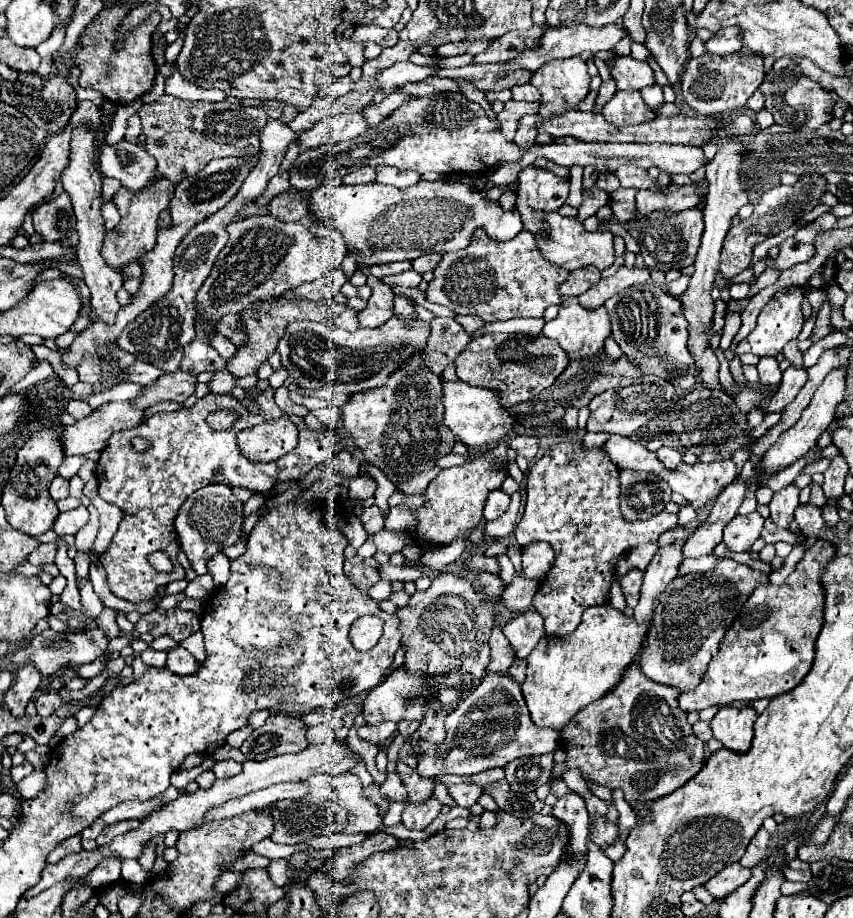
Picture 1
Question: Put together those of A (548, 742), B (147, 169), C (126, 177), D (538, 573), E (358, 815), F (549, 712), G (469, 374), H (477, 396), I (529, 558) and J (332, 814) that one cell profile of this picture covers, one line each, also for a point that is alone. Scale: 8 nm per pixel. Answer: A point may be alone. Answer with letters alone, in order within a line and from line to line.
A
B C
D I
E
F
G
H
J

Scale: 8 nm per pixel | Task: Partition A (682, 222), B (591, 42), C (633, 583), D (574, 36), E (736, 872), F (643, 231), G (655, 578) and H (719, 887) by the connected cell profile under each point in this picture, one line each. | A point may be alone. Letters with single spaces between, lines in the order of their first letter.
A F
B D
C
E H
G

